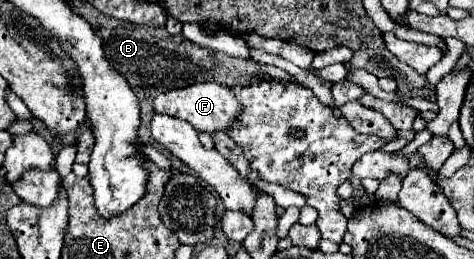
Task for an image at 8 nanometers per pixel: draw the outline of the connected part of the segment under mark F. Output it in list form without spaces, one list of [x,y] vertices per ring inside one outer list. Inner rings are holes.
[[[201,82],[201,84],[181,88],[181,90],[171,90],[171,92],[159,94],[153,100],[153,110],[181,118],[181,120],[187,120],[197,132],[215,134],[221,130],[227,132],[229,124],[233,126],[233,122],[237,122],[237,118],[241,114],[241,104],[227,86],[221,86],[217,82]]]

